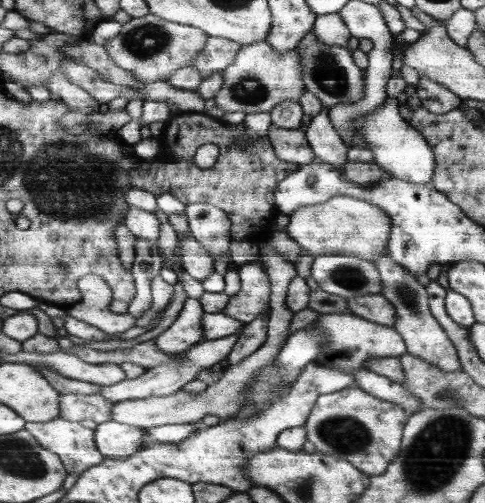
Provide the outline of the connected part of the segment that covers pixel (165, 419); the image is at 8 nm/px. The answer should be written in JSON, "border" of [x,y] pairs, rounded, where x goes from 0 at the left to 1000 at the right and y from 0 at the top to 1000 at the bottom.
{"border":[[[561,499],[546,503],[544,511],[538,511],[538,519],[559,565],[557,630],[551,638],[551,672],[540,690],[534,690],[495,722],[470,726],[458,740],[454,761],[437,765],[421,781],[402,783],[379,773],[348,787],[266,793],[243,799],[235,809],[235,837],[305,853],[355,843],[396,843],[429,829],[429,825],[447,825],[456,833],[485,825],[501,803],[505,791],[501,785],[509,783],[515,755],[532,746],[538,730],[563,726],[571,702],[592,676],[592,658],[596,646],[602,644],[602,634],[606,634],[606,622],[598,620],[592,610],[592,577],[598,559],[614,549],[610,533],[594,513]]]}

